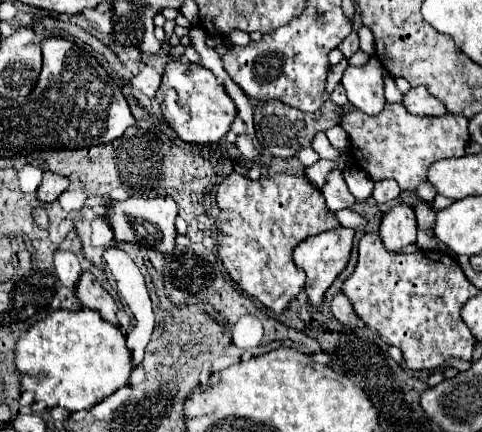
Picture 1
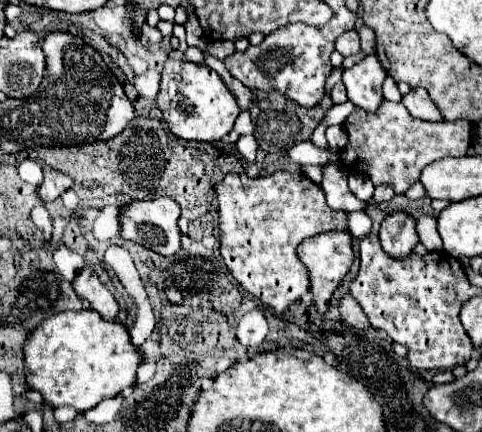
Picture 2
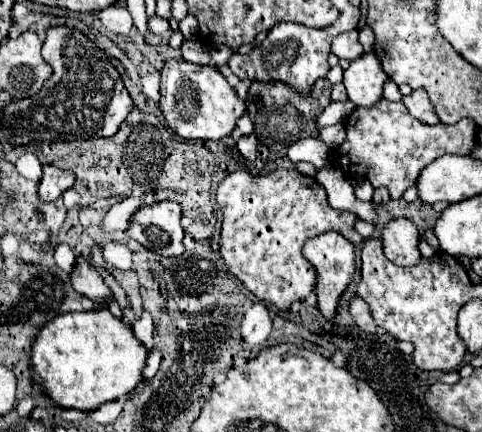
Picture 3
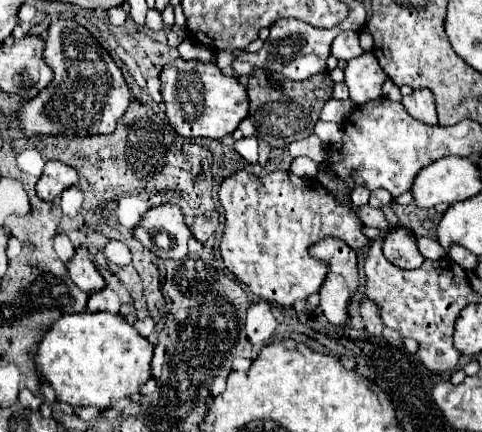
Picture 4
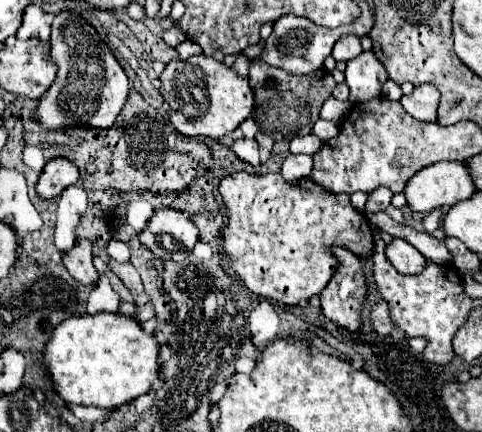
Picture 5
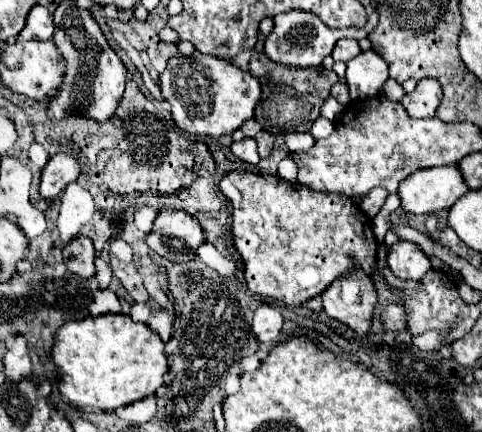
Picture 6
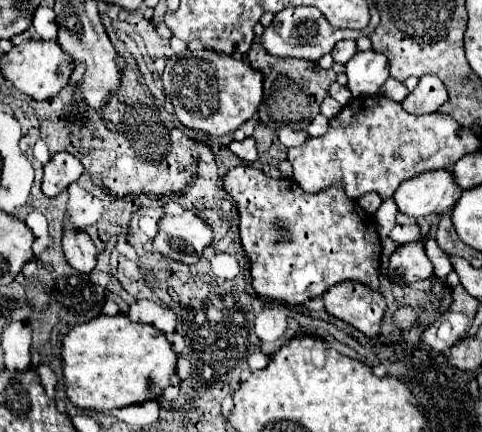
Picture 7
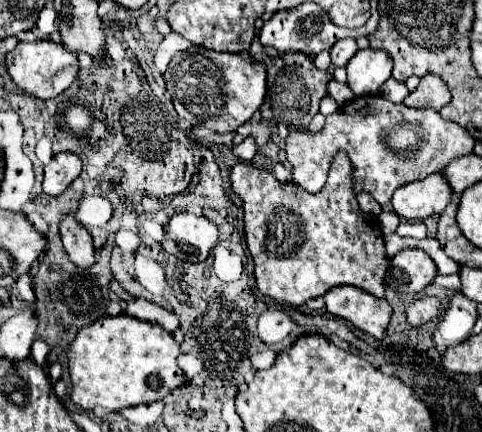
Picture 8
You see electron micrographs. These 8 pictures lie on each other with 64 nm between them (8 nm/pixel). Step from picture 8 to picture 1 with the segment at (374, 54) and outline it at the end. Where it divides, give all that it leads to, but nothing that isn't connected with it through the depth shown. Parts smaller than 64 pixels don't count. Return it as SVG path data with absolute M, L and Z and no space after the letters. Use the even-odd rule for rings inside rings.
M370 58L364 66L348 66L342 76L342 86L350 104L370 116L376 116L386 104L382 68L376 58Z

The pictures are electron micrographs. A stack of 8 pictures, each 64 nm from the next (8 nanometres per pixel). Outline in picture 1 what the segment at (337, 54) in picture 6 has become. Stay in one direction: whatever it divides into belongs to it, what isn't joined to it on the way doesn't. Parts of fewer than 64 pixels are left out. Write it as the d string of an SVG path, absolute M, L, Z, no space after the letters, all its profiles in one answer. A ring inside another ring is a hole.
M350 32L350 34L340 42L338 50L340 50L346 58L350 58L350 56L358 50L358 34L356 34L356 32Z

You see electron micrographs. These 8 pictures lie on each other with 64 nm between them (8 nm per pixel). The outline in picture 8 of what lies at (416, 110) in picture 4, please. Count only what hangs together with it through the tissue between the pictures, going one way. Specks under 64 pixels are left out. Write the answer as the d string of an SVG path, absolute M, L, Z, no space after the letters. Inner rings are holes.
M434 74L420 78L418 88L410 92L410 96L404 100L404 104L410 108L432 108L432 110L440 110L448 102L450 102L448 86Z

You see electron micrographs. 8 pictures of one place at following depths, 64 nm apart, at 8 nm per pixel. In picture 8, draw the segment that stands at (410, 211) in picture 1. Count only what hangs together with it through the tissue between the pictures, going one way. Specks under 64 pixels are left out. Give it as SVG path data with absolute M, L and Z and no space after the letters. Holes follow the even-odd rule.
M402 250L390 258L386 282L400 294L414 294L428 286L436 276L436 264L424 250Z

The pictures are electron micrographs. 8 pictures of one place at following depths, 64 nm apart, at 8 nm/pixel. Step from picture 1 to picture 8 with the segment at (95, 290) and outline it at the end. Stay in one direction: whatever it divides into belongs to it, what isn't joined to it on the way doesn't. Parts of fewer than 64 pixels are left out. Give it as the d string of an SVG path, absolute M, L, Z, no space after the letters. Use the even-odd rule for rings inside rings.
M72 214L64 216L62 224L60 224L60 234L62 234L62 244L64 250L68 254L68 258L80 266L80 268L90 268L96 260L94 260L94 244L92 244L92 236L88 234L86 228L80 228L74 220Z

